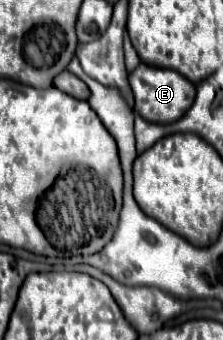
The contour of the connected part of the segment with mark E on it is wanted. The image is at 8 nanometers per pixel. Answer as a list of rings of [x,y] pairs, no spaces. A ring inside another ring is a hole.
[[[140,63],[134,71],[128,73],[128,83],[132,87],[134,101],[136,101],[134,111],[144,119],[150,119],[150,123],[170,123],[170,119],[180,119],[190,109],[190,103],[194,101],[196,85],[174,69],[158,69]]]

